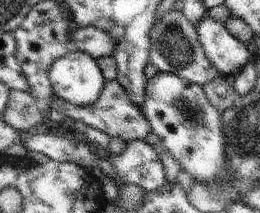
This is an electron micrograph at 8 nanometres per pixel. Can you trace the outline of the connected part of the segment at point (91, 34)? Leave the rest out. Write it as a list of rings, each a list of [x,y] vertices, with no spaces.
[[[74,26],[71,32],[71,48],[88,53],[93,59],[109,57],[115,49],[115,39],[105,33],[99,27],[85,26],[78,28]]]

